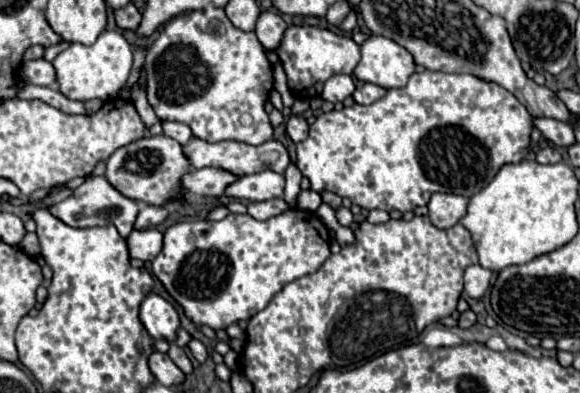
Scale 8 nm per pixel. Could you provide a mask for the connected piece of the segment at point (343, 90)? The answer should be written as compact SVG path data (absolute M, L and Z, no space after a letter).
M336 74L336 76L332 76L328 82L326 82L326 86L324 86L324 90L322 90L322 98L324 100L328 100L328 102L332 102L332 104L338 104L338 102L342 102L344 98L348 98L352 92L354 92L354 80L352 80L352 76L346 76L346 74Z

